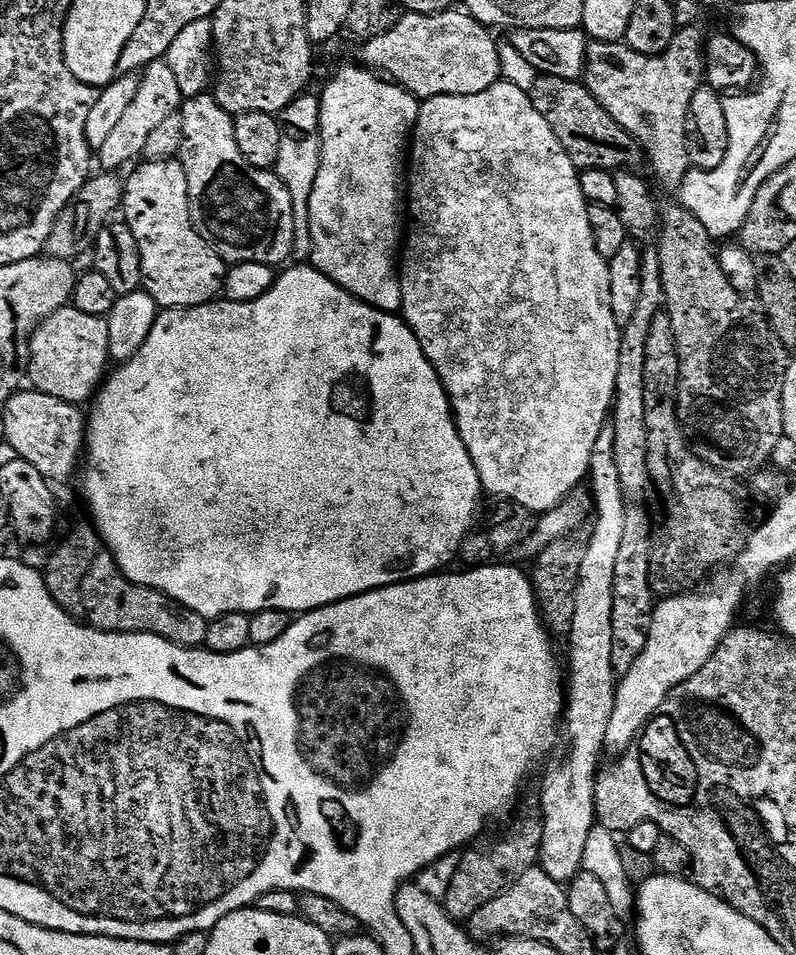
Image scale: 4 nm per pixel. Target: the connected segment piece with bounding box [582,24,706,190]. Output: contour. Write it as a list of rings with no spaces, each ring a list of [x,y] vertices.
[[[692,24],[689,28],[681,27],[677,31],[674,42],[670,42],[668,51],[660,56],[647,56],[630,50],[627,44],[617,42],[608,44],[605,40],[592,40],[588,45],[586,54],[586,66],[582,83],[584,87],[598,98],[598,102],[640,144],[644,151],[647,163],[652,163],[656,176],[664,188],[679,190],[688,177],[690,165],[688,162],[688,111],[690,110],[690,98],[694,98],[694,90],[698,90],[705,83],[704,78],[704,45],[706,32],[698,25]]]

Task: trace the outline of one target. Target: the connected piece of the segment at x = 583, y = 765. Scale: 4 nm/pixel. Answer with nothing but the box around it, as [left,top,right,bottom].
[538,474,626,886]

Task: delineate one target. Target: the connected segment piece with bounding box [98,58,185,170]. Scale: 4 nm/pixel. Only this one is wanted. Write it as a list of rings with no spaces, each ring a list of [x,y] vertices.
[[[153,59],[152,63],[143,69],[134,102],[130,102],[126,115],[118,121],[118,126],[111,132],[110,138],[106,138],[106,142],[102,142],[102,146],[98,149],[99,167],[104,170],[120,170],[123,164],[131,165],[139,161],[144,155],[146,138],[150,138],[151,132],[166,118],[170,118],[170,114],[180,111],[184,99],[182,90],[178,90],[174,70],[170,70],[167,59]]]

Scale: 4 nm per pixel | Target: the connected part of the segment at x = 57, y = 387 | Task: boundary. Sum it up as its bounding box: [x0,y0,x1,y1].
[26,306,110,405]

